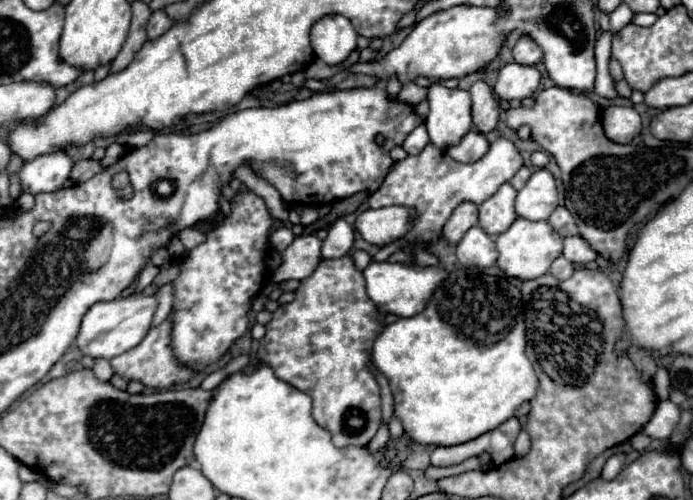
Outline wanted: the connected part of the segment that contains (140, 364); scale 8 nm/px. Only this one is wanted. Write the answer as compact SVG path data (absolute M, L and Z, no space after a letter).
M165 321L159 327L153 327L137 347L111 359L115 373L123 375L127 381L137 379L137 381L143 381L147 387L157 387L157 389L167 389L171 385L189 381L195 371L191 371L191 369L187 369L175 361L171 347L169 347L169 333L171 333L171 321Z

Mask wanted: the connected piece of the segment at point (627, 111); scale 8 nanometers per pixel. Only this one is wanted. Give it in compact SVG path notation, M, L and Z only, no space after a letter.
M607 107L601 115L605 135L615 143L631 143L641 131L641 117L633 107Z

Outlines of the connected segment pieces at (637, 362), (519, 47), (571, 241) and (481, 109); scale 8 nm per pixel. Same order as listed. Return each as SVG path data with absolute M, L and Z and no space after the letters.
M631 347L631 361L633 361L635 369L639 371L641 379L645 383L651 383L655 377L655 371L657 371L657 361L647 351L639 351L635 347Z
M521 37L513 47L513 57L515 57L515 63L521 63L521 65L537 65L543 53L535 41L531 41L529 37Z
M579 235L563 239L563 255L571 263L577 263L577 265L585 265L585 263L597 259L597 253Z
M477 81L477 83L473 83L469 93L471 93L471 101L473 101L473 125L475 125L475 129L479 133L493 131L497 121L499 121L499 101L493 95L493 89L487 83Z

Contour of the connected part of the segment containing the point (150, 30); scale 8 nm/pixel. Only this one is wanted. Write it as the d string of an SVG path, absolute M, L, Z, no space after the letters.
M163 11L151 13L149 23L147 23L147 41L153 41L153 39L161 37L171 25L173 25L173 21Z

